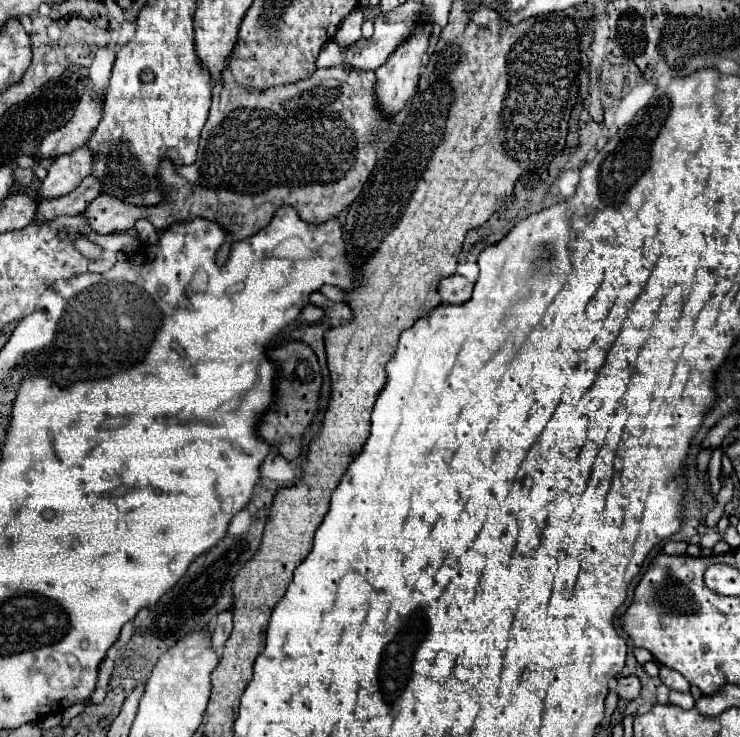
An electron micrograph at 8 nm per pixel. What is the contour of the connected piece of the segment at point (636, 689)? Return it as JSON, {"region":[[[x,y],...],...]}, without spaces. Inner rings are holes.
{"region":[[[618,677],[616,693],[620,699],[636,699],[640,693],[640,681],[636,677]]]}

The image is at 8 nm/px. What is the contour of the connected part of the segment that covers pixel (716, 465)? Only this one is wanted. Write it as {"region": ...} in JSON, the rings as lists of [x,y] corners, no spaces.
{"region":[[[723,447],[716,448],[711,456],[707,474],[709,477],[710,494],[716,499],[721,489],[721,483],[719,481],[719,475],[721,472],[721,458],[723,455]]]}

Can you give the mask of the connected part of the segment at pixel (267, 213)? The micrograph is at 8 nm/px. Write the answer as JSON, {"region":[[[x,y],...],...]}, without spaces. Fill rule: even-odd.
{"region":[[[324,67],[300,83],[266,91],[244,91],[244,87],[232,79],[216,83],[216,87],[212,87],[212,107],[202,129],[196,163],[176,167],[166,159],[160,165],[160,181],[166,191],[166,201],[156,207],[136,207],[120,203],[110,195],[98,195],[86,207],[84,217],[92,231],[100,235],[130,231],[138,219],[148,219],[158,231],[166,231],[174,223],[202,217],[218,223],[226,231],[230,243],[246,239],[260,231],[260,227],[266,227],[282,205],[294,207],[306,223],[326,223],[352,203],[374,169],[376,151],[386,149],[400,131],[402,117],[386,119],[386,115],[376,111],[374,81],[374,71]]]}

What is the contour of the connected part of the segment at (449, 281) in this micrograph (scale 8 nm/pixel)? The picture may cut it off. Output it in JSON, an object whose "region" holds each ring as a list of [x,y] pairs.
{"region":[[[454,273],[454,275],[450,275],[450,277],[446,277],[446,279],[440,281],[438,293],[440,293],[440,297],[442,297],[444,303],[458,305],[458,303],[464,303],[464,301],[470,299],[472,287],[474,287],[474,283],[470,283],[466,277]]]}

